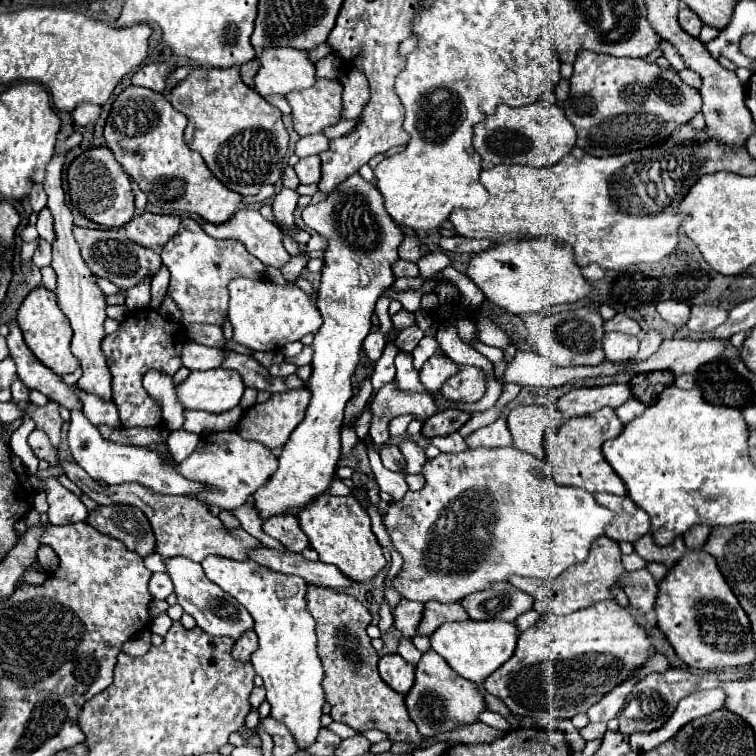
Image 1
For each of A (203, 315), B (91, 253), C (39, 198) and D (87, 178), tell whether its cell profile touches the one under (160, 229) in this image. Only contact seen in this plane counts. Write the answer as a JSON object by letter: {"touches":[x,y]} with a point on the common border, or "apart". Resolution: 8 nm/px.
{"A":{"touches":[175,234]},"B":{"touches":[138,243]},"C":"apart","D":{"touches":[129,220]}}

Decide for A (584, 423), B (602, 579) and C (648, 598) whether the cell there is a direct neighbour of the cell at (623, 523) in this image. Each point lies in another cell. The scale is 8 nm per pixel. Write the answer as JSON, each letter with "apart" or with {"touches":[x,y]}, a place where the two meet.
{"A":{"touches":[610,493]},"B":{"touches":[611,538]},"C":"apart"}

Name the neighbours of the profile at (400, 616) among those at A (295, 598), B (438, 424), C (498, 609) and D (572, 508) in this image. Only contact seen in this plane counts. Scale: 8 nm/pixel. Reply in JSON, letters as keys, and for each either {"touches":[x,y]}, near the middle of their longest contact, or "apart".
{"A":"apart","B":"apart","C":"apart","D":{"touches":[413,600]}}

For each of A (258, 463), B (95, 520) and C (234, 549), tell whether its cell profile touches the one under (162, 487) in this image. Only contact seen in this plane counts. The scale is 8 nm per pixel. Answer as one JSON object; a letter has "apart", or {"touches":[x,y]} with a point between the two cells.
{"A":{"touches":[189,479]},"B":"apart","C":{"touches":[149,489]}}

